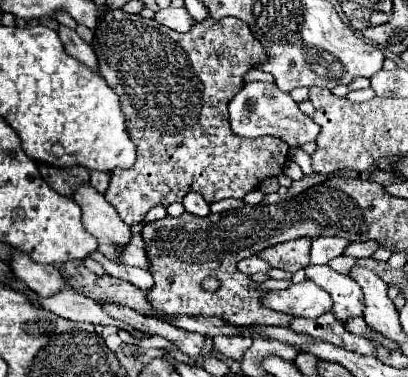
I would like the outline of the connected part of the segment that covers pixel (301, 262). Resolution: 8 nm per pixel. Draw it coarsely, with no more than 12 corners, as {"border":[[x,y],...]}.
{"border":[[310,239],[266,247],[260,257],[296,273],[310,263]]}

